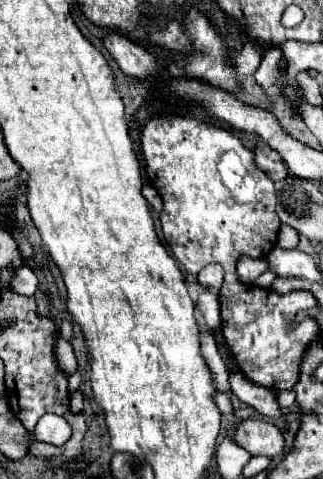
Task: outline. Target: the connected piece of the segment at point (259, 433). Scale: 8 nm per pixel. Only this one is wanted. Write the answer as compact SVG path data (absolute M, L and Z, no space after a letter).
M252 417L252 419L244 419L240 421L240 425L236 427L234 439L250 453L250 455L268 455L268 457L276 457L284 453L284 433L264 421L262 417Z

